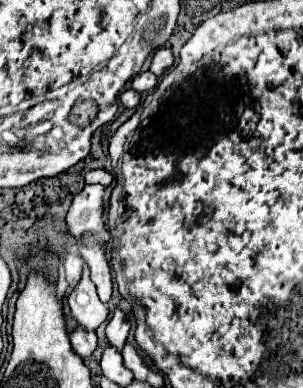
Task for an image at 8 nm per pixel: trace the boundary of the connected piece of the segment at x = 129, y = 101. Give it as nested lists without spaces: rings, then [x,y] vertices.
[[[124,90],[122,94],[120,94],[120,102],[126,106],[126,108],[136,108],[138,106],[138,102],[140,102],[140,94],[136,92],[136,90]]]

